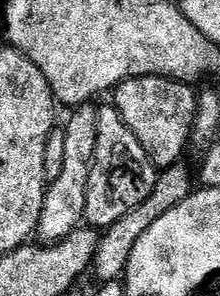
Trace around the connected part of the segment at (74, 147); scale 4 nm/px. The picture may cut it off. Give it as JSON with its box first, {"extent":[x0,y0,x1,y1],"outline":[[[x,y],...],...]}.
{"extent":[37,103,101,244],"outline":[[[86,103],[77,107],[67,124],[62,144],[60,174],[47,187],[44,208],[38,221],[37,237],[46,244],[57,244],[66,239],[85,221],[88,178],[94,163],[96,139],[101,133],[101,119],[97,107]]]}

